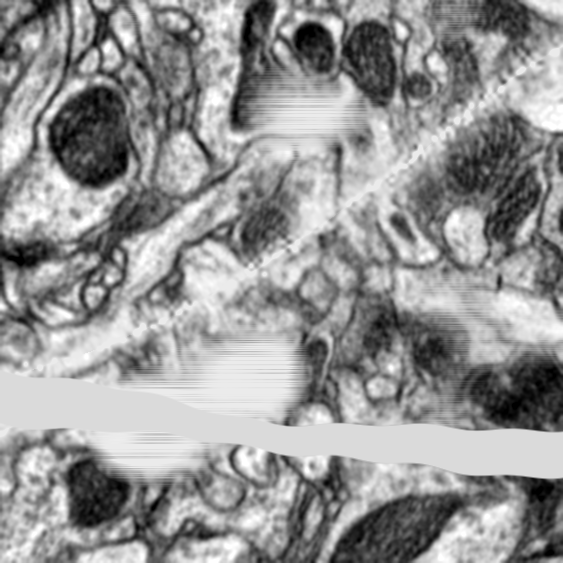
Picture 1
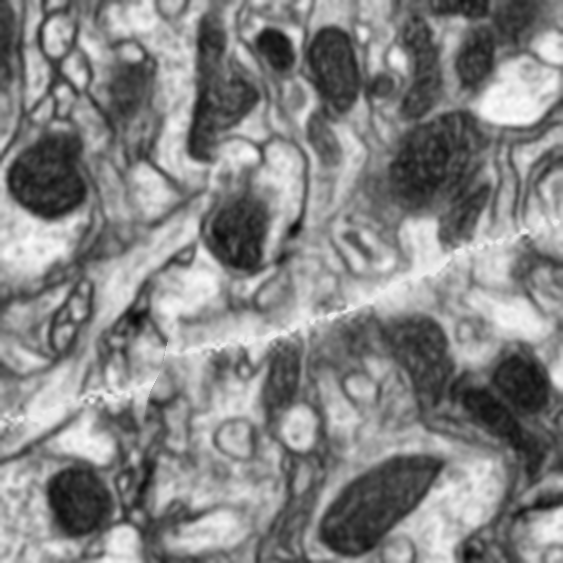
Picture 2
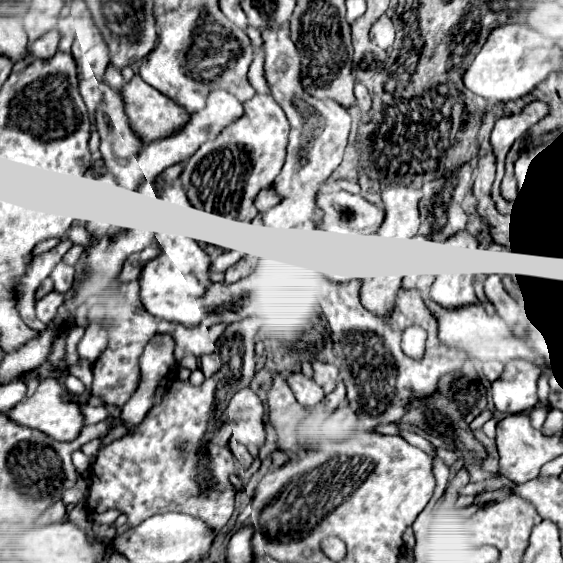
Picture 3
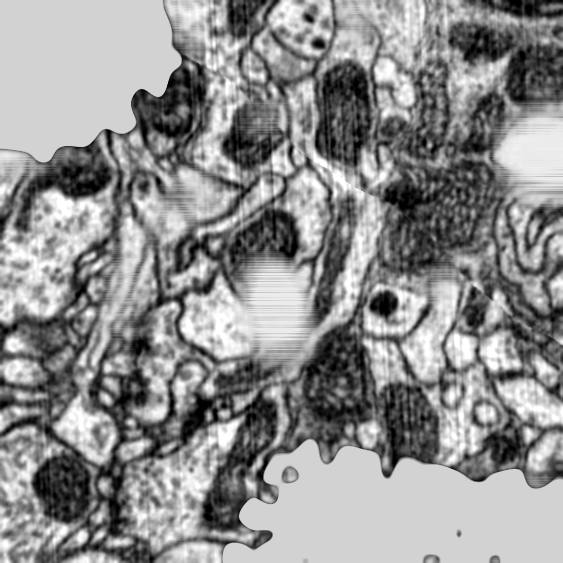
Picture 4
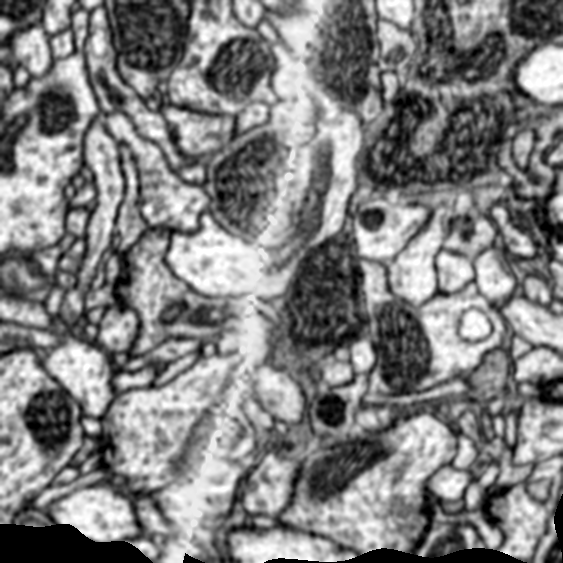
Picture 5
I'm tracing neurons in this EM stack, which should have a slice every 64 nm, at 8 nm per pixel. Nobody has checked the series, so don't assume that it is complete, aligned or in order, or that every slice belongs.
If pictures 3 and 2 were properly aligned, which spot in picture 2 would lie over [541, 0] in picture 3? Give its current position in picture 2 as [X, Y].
[549, 30]

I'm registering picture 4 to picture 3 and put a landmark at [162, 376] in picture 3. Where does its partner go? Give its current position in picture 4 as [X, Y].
[190, 406]

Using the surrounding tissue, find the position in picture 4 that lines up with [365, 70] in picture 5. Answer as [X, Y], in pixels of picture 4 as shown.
[361, 140]

